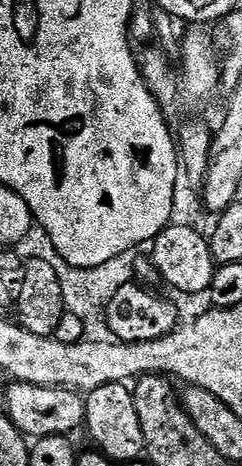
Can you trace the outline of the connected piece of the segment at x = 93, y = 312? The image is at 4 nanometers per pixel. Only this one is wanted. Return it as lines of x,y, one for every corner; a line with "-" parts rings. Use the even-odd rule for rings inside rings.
136,249
124,251
118,257
111,258
111,261
93,268
71,267
64,262
55,264
56,274
63,292
65,310
83,320
85,340
94,343
114,342
106,322
106,310
109,308
111,298
115,296
116,291
134,281
139,270
137,255
139,254

